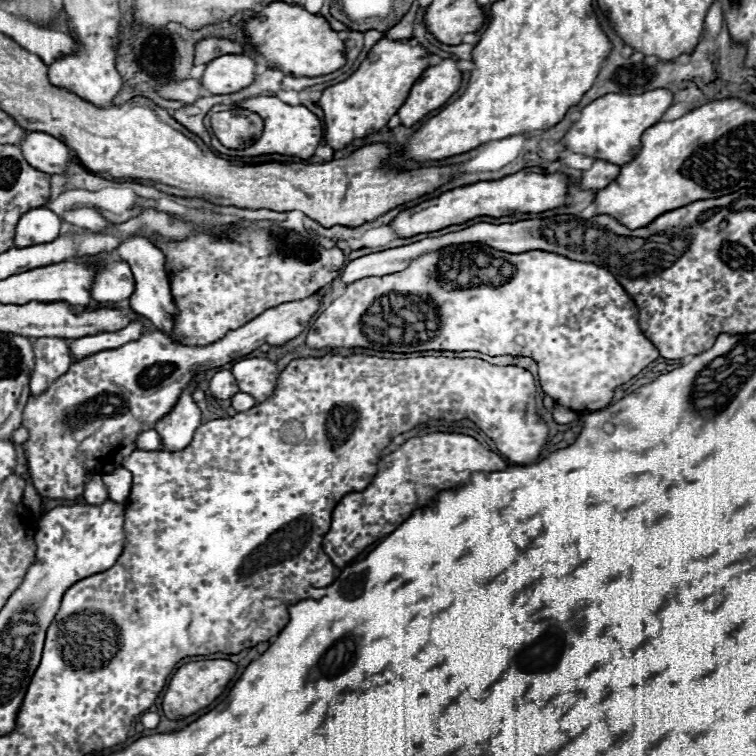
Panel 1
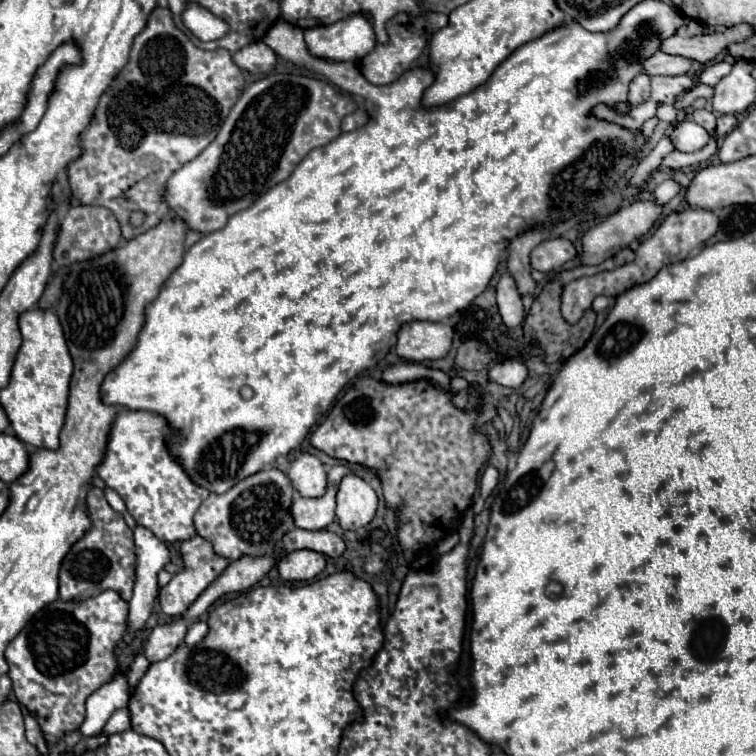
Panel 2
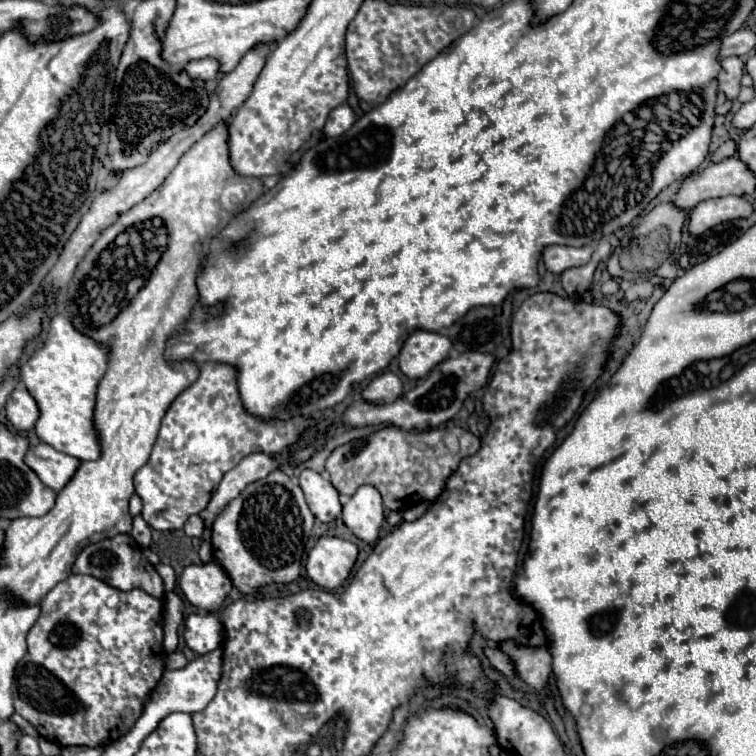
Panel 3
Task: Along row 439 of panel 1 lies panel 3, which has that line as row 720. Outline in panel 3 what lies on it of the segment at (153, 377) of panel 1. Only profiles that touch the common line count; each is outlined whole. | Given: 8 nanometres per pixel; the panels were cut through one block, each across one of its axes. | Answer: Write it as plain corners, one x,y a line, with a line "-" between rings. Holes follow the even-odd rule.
70,574
44,596
40,606
42,614
28,632
28,654
16,666
14,710
58,746
98,748
126,736
164,674
162,602
140,588
124,592
94,576

